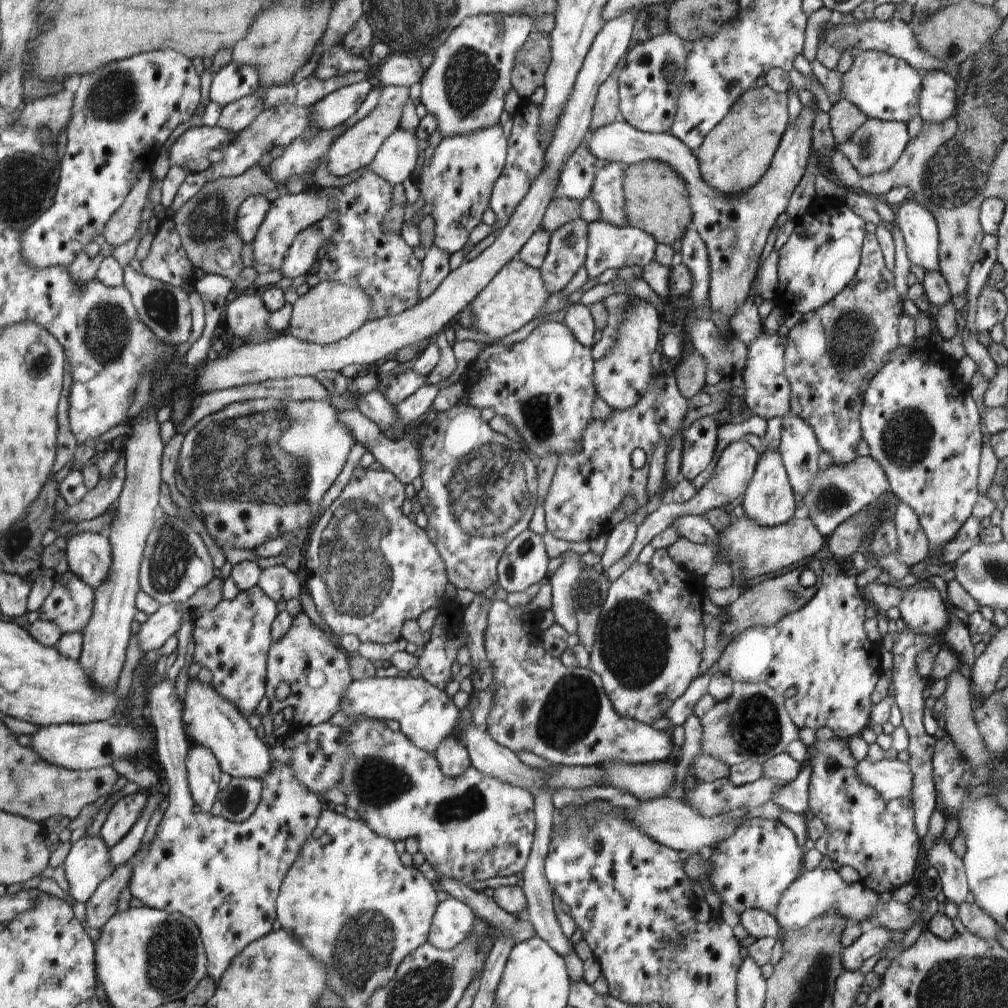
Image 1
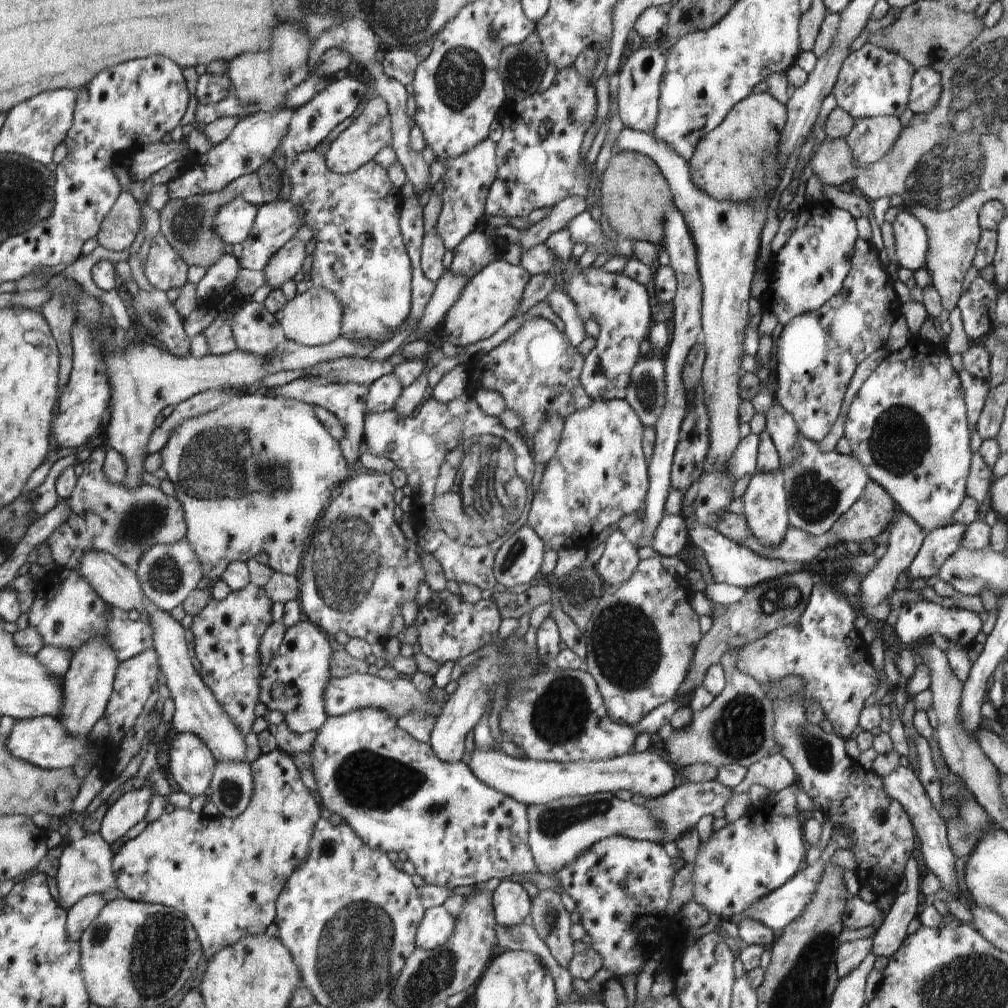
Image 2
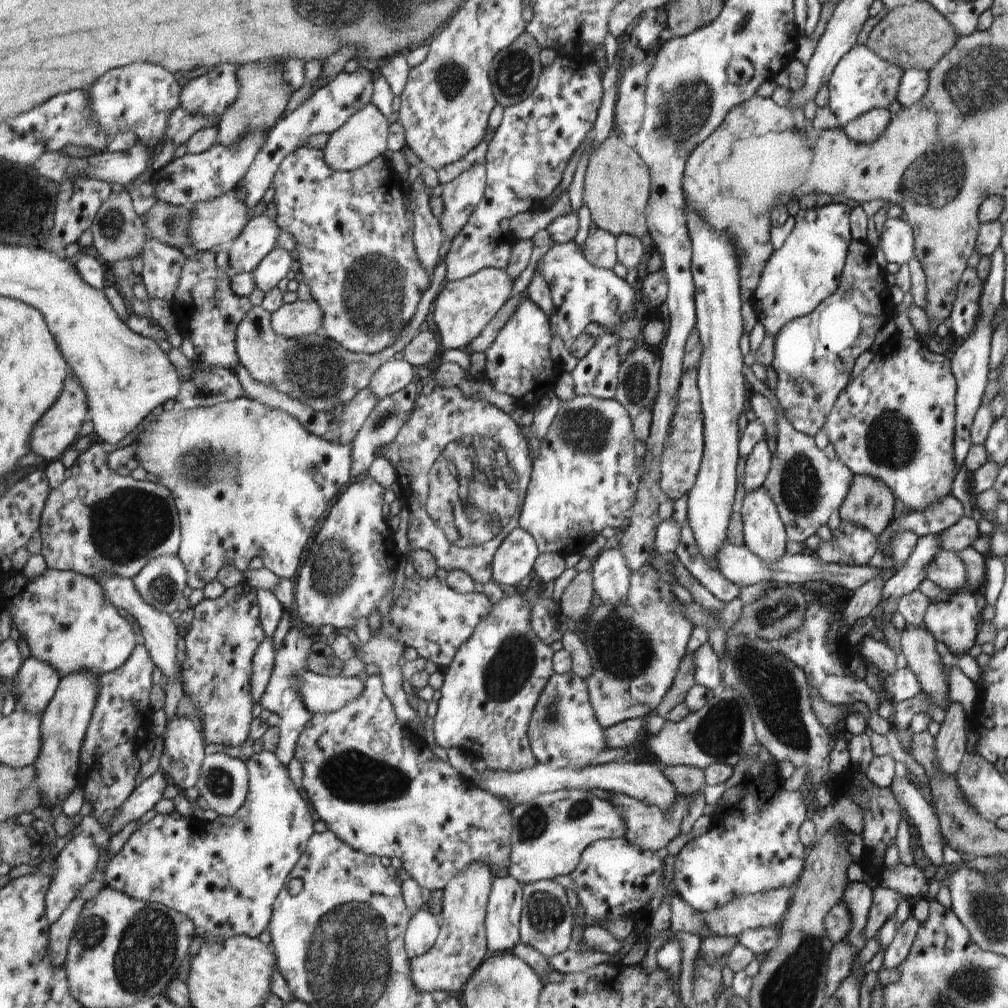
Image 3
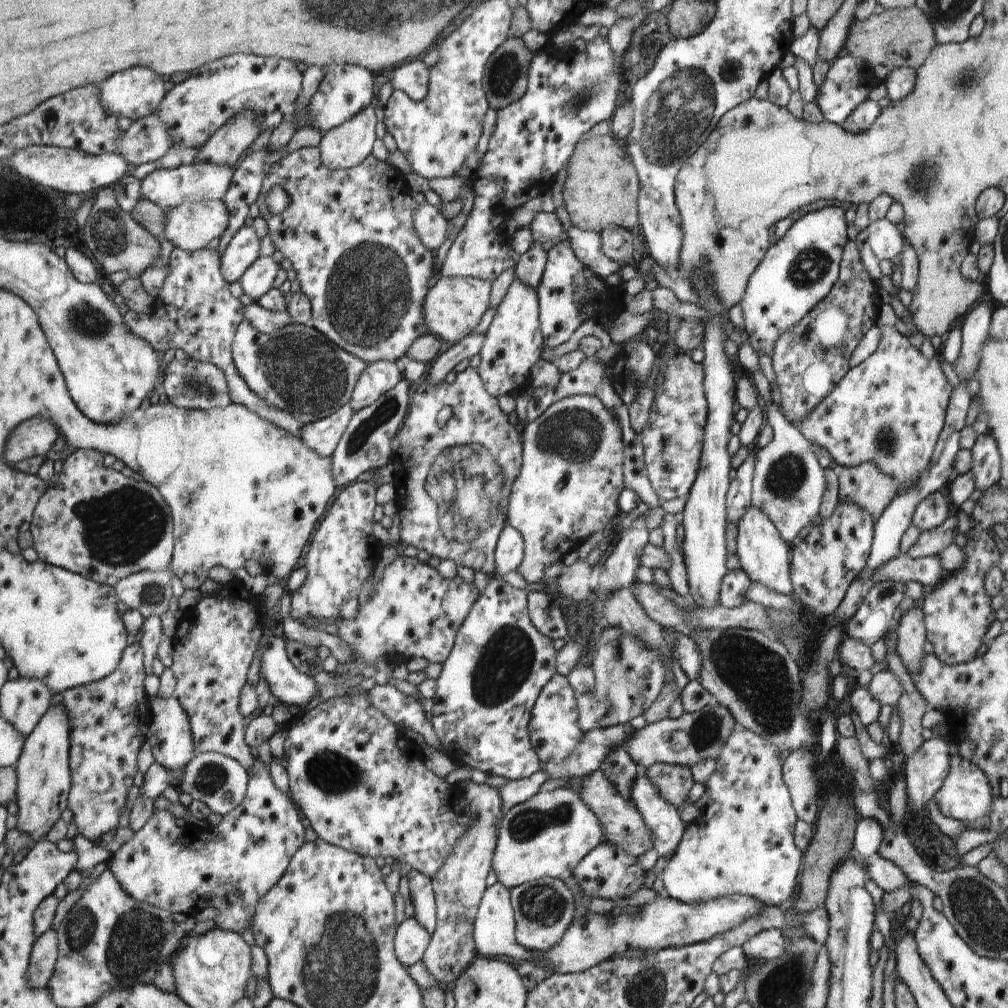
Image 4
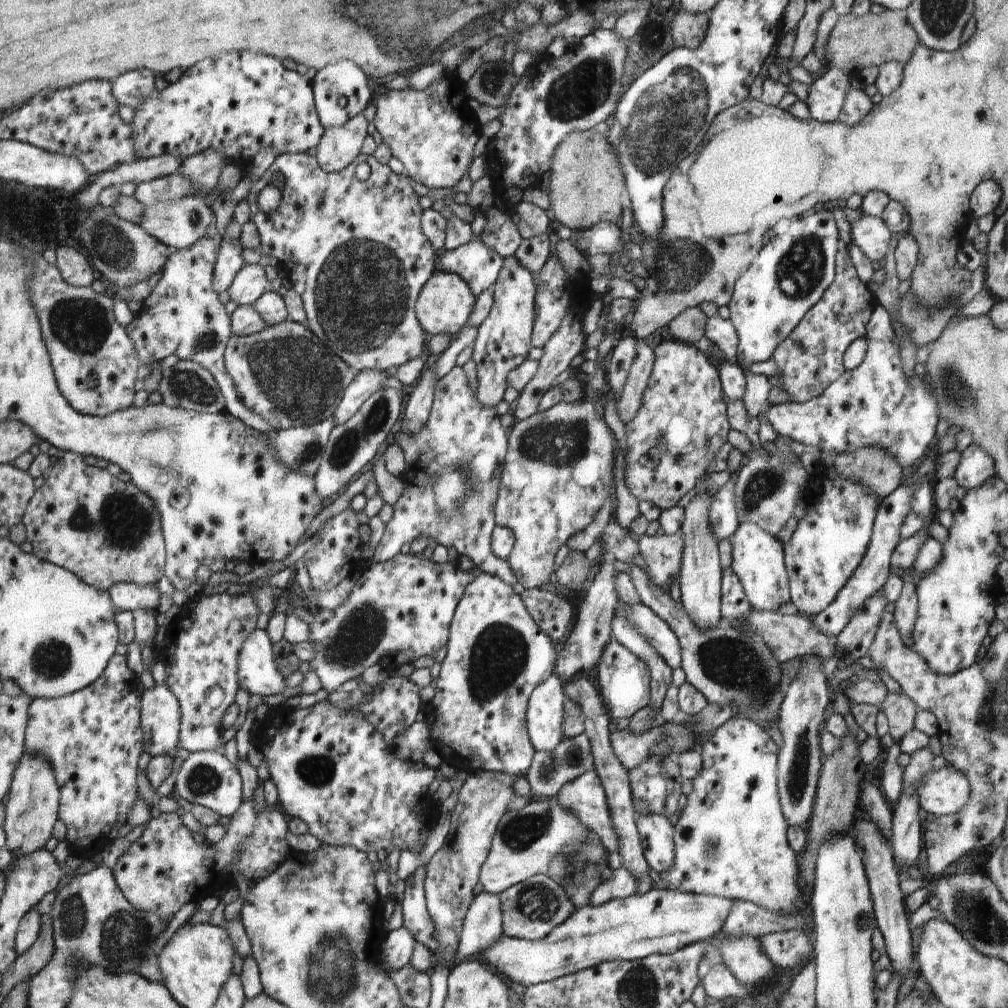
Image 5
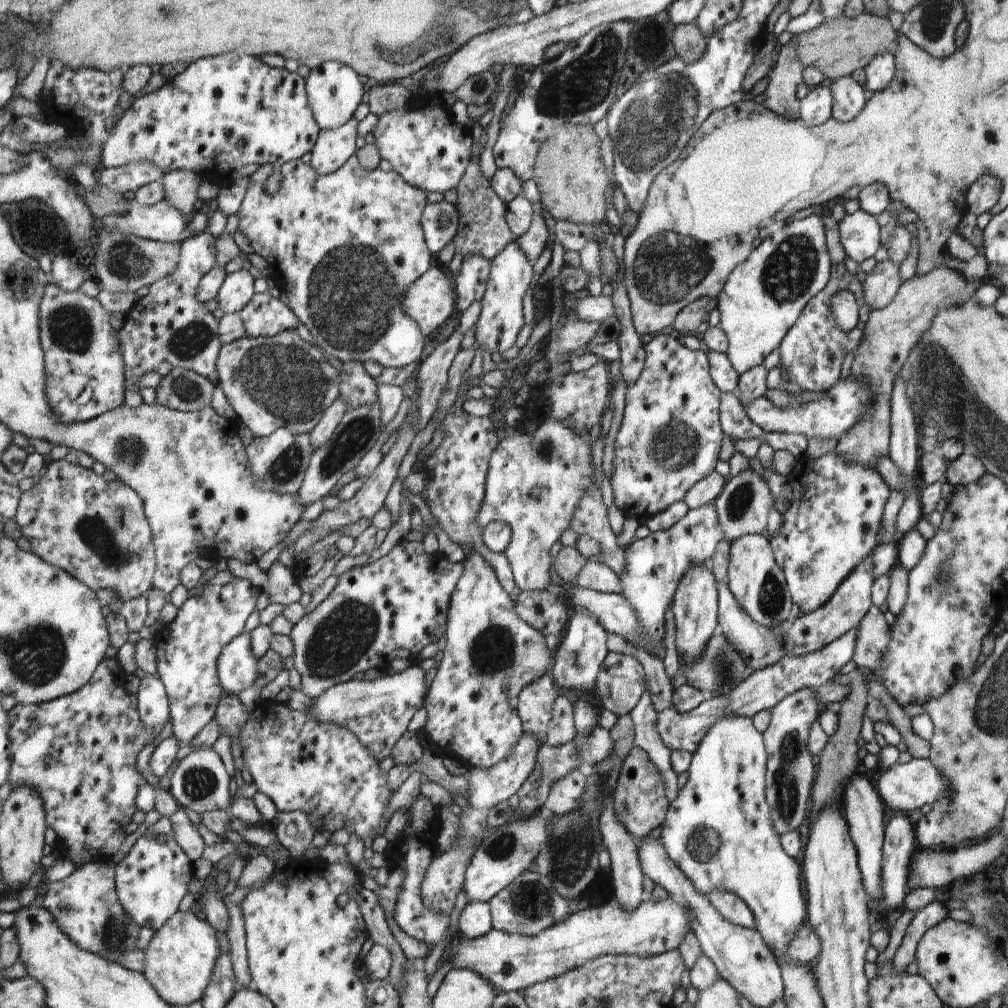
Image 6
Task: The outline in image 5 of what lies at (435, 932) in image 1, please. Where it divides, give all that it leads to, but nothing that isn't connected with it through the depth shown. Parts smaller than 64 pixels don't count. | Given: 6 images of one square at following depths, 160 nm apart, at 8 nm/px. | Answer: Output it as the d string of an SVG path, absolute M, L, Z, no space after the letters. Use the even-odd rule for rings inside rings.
M406 925L390 931L382 945L383 960L391 971L400 970L410 962L416 938Z

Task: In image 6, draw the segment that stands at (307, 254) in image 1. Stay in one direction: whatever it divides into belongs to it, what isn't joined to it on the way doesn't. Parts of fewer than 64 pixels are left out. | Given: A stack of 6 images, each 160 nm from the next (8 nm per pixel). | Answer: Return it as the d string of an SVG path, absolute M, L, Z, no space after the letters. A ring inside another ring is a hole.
M244 269L227 274L215 298L218 302L217 308L224 313L239 313L254 294L254 281Z

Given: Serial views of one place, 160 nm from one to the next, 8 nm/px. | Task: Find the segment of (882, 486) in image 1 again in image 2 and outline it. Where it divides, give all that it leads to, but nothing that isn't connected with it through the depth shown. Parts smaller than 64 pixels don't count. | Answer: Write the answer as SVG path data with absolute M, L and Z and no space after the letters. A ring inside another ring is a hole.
M802 434L797 437L797 459L780 469L788 494L788 524L816 537L816 534L824 535L831 531L833 524L861 498L866 484L872 478L852 455L843 455L834 450L826 454L818 448L818 442L812 442Z

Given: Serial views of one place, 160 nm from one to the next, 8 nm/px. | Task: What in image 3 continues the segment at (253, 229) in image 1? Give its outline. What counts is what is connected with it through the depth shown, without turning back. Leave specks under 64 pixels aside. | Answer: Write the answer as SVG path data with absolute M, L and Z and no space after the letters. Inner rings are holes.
M233 192L193 206L190 240L198 252L218 245L226 248L240 238L251 217L248 206Z

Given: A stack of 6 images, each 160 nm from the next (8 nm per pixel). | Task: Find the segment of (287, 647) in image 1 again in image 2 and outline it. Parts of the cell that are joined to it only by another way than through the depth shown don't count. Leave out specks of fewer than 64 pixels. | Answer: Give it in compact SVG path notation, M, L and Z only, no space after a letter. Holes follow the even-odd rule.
M299 620L294 626L287 628L284 638L264 668L264 677L261 679L260 701L267 710L280 710L284 714L284 722L295 733L302 734L318 731L322 723L328 719L325 709L325 688L331 679L329 664L332 650L330 642L324 638L322 632L313 622ZM276 682L284 686L281 698L272 697Z

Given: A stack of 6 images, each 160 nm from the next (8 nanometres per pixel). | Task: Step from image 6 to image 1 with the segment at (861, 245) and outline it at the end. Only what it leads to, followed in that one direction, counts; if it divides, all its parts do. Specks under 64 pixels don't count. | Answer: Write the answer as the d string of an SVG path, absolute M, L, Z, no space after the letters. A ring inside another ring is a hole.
M904 200L895 207L895 220L903 234L907 257L925 271L939 271L937 221L919 202Z

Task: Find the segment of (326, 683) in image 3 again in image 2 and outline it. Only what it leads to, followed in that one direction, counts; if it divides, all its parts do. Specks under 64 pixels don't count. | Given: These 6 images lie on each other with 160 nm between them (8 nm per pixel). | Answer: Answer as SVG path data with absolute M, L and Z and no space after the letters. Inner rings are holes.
M354 673L350 676L331 678L325 688L325 709L327 716L345 715L348 711L360 710L366 707L386 709L400 718L410 709L418 709L423 713L436 713L441 709L435 704L429 703L428 696L431 693L421 693L414 687L410 678L398 678L391 681L382 680L369 673Z

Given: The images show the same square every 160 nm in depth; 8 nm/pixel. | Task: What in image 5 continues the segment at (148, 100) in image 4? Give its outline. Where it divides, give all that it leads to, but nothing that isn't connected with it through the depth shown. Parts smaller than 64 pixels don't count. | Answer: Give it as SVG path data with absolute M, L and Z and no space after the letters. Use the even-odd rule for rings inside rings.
M133 70L114 79L113 95L124 106L131 106L134 110L154 92L154 72L151 70Z

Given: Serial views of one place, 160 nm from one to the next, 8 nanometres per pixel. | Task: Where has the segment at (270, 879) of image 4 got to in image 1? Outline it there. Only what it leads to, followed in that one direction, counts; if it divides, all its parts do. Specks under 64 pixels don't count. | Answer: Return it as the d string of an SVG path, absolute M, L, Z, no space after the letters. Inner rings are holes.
M158 678L156 680L148 680L148 690L147 704L150 707L150 717L147 722L151 725L154 731L155 738L155 751L158 754L158 760L166 772L168 779L169 792L166 795L168 800L168 809L166 812L162 813L161 821L159 822L156 834L151 840L151 843L147 847L141 847L136 851L136 854L131 856L131 859L127 862L131 866L131 877L129 880L129 886L131 896L138 898L145 907L160 909L166 912L179 912L184 916L190 917L190 920L194 921L194 924L198 925L201 931L202 940L205 941L206 956L209 956L209 976L212 978L216 984L221 979L222 974L232 958L236 956L243 948L246 948L253 940L257 938L262 938L269 934L272 930L272 922L276 920L276 909L274 908L274 900L278 896L278 888L282 884L286 872L292 866L292 863L298 858L298 853L300 849L304 846L305 842L312 836L312 832L317 825L318 816L320 816L320 800L316 793L312 792L306 785L303 785L301 781L297 779L296 774L293 772L293 768L282 761L273 759L270 770L266 774L265 778L261 780L262 792L261 801L258 803L256 810L253 812L252 816L248 817L244 822L234 823L227 821L222 815L217 817L210 814L196 814L192 811L194 805L192 793L190 792L188 772L186 768L186 759L188 759L189 746L191 744L190 738L185 732L185 727L182 722L183 713L183 703L178 702L176 695L175 684L168 682L166 679L161 682Z

